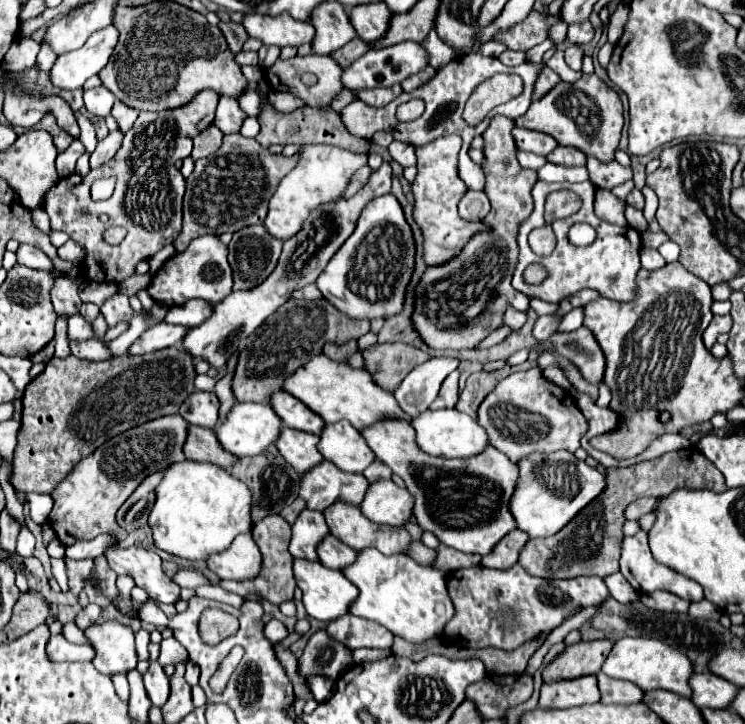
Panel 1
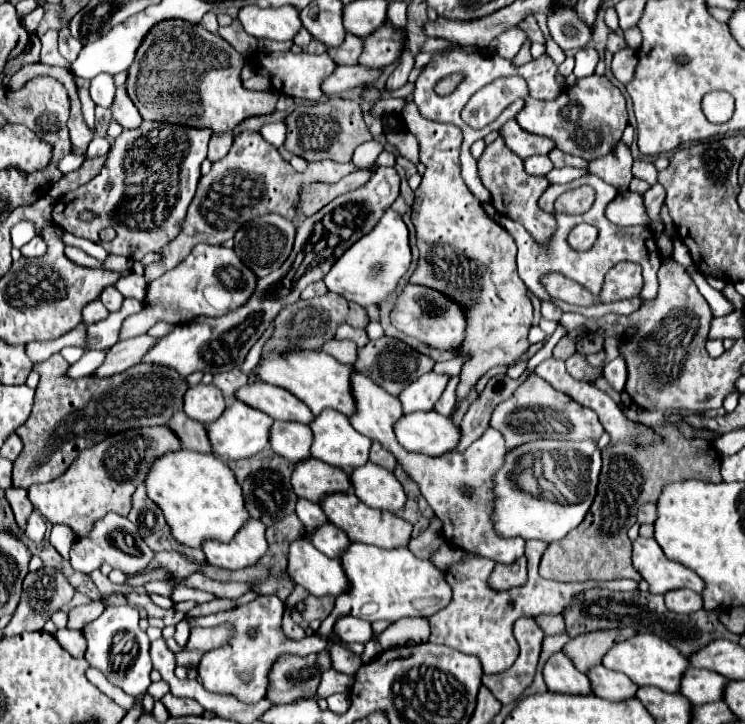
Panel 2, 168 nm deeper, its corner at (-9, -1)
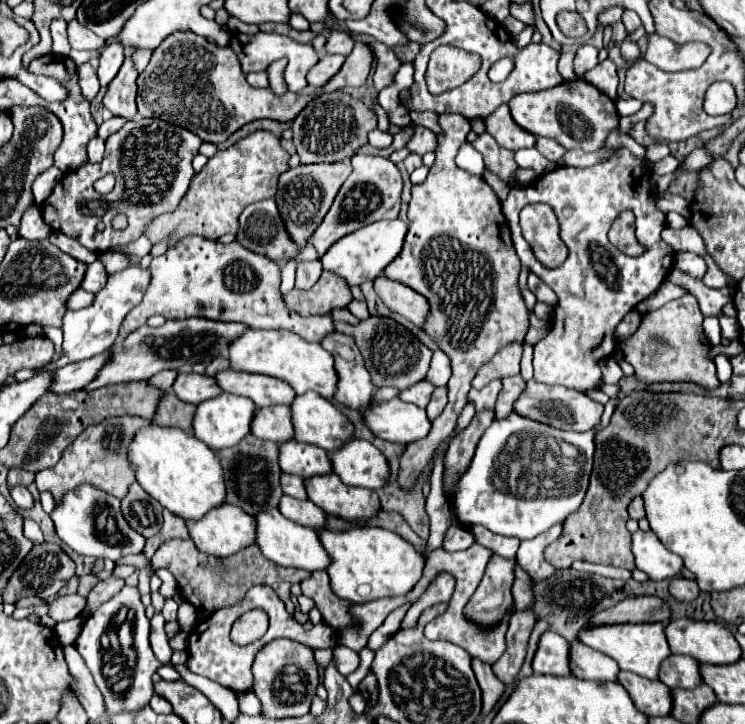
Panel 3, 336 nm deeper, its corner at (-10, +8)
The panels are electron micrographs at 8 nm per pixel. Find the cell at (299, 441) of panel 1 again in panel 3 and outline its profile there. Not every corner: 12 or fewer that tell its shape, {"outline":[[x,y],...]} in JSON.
{"outline":[[259,408],[253,434],[277,444],[293,440],[291,408]]}

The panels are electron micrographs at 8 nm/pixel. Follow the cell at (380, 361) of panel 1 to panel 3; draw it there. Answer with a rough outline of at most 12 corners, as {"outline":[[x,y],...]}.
{"outline":[[371,316],[351,334],[375,386],[405,390],[433,352],[391,318]]}

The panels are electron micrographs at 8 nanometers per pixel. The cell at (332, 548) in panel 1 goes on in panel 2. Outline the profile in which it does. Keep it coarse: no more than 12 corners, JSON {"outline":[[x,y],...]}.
{"outline":[[332,523],[316,527],[310,543],[338,559],[350,545],[344,531]]}

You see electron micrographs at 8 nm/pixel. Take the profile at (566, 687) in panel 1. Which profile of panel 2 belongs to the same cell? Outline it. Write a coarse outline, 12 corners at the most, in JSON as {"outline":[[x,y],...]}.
{"outline":[[564,651],[544,669],[550,691],[588,695],[590,681]]}

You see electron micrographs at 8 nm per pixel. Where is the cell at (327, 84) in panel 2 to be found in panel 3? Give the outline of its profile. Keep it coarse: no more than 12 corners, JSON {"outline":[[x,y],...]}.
{"outline":[[323,56],[307,74],[323,88],[343,66],[343,56]]}

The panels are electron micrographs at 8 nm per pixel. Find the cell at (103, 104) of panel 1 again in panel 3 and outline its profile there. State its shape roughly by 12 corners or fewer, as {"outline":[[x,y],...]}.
{"outline":[[107,46],[97,70],[101,88],[117,76],[123,46]]}

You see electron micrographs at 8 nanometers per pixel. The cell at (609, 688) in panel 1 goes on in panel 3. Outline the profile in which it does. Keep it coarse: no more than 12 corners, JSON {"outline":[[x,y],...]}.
{"outline":[[571,642],[571,670],[581,680],[615,682],[619,666]]}

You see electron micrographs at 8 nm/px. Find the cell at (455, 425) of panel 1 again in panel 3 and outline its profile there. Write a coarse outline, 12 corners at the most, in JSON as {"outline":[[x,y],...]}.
{"outline":[[399,398],[361,414],[371,432],[389,442],[427,438],[425,408]]}

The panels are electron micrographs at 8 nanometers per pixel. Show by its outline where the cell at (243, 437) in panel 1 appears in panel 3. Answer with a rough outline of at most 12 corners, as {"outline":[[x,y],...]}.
{"outline":[[223,392],[197,406],[193,434],[215,452],[251,434],[257,406]]}

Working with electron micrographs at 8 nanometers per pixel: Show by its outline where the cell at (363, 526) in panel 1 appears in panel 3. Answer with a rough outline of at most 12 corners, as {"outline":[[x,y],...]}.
{"outline":[[337,474],[309,478],[313,504],[347,522],[381,510],[375,492],[347,486]]}

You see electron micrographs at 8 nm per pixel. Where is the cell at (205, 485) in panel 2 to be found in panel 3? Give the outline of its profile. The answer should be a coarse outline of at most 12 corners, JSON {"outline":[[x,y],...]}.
{"outline":[[139,430],[141,488],[185,522],[225,504],[219,456],[189,432]]}

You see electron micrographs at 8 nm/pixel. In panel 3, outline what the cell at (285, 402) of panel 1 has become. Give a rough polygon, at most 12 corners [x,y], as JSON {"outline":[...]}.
{"outline":[[223,370],[223,392],[263,406],[291,406],[295,390],[283,380]]}

